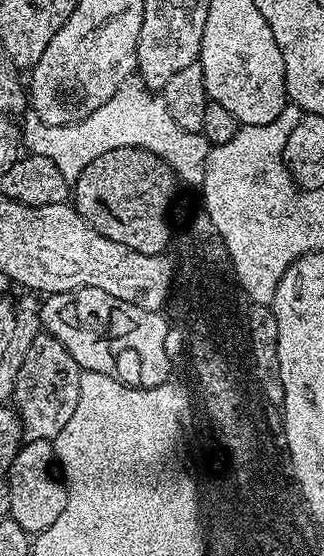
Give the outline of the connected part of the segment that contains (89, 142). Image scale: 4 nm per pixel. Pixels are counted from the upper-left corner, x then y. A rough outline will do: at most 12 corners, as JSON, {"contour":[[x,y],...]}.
{"contour":[[127,82],[80,123],[25,115],[22,144],[73,182],[94,158],[148,149],[200,188],[211,145]]}

